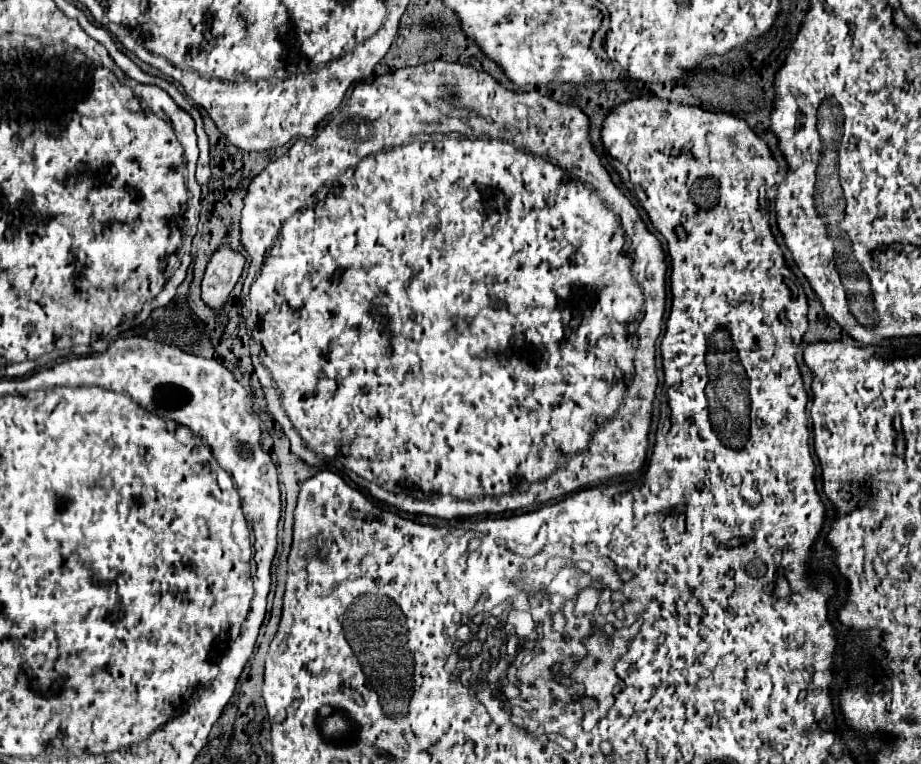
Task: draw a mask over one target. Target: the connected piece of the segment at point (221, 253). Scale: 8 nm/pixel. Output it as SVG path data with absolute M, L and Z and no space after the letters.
M221 244L213 252L201 284L203 300L209 308L213 308L215 312L223 308L243 272L243 266L245 266L245 256L235 248L231 248L231 244Z

